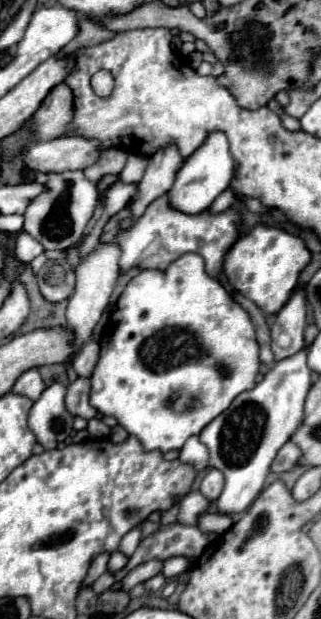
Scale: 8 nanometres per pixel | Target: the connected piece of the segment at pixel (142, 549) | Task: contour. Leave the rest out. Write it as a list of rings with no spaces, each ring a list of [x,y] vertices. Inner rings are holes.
[[[171,524],[165,528],[159,528],[155,534],[145,538],[135,554],[127,560],[127,566],[121,570],[121,574],[129,574],[135,566],[161,558],[167,560],[171,556],[187,556],[187,558],[199,558],[203,550],[207,548],[209,540],[197,526],[181,526]]]

